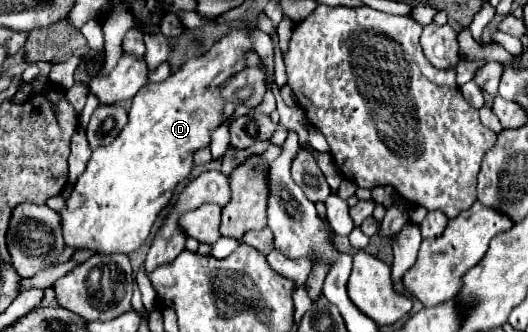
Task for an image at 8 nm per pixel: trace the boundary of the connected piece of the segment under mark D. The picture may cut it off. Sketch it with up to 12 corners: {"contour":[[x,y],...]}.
{"contour":[[256,19],[132,99],[66,199],[72,249],[140,249],[210,143]]}

